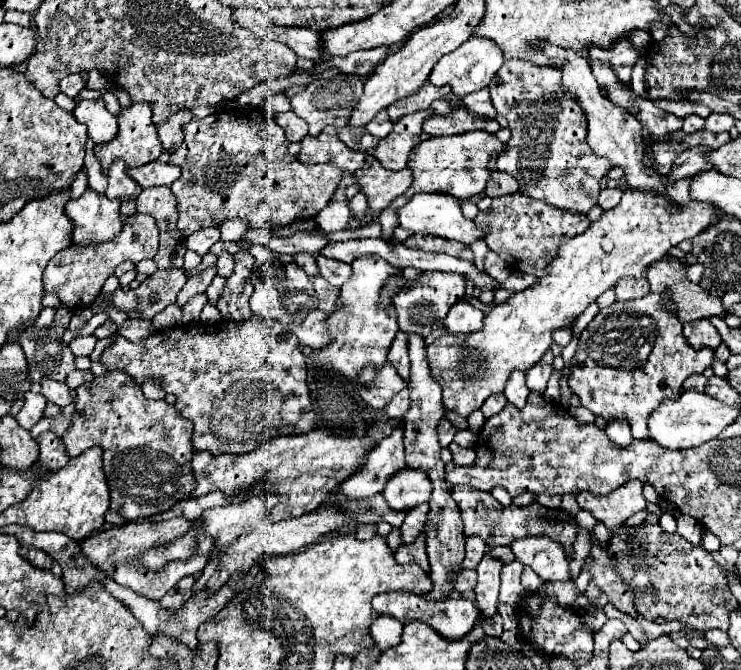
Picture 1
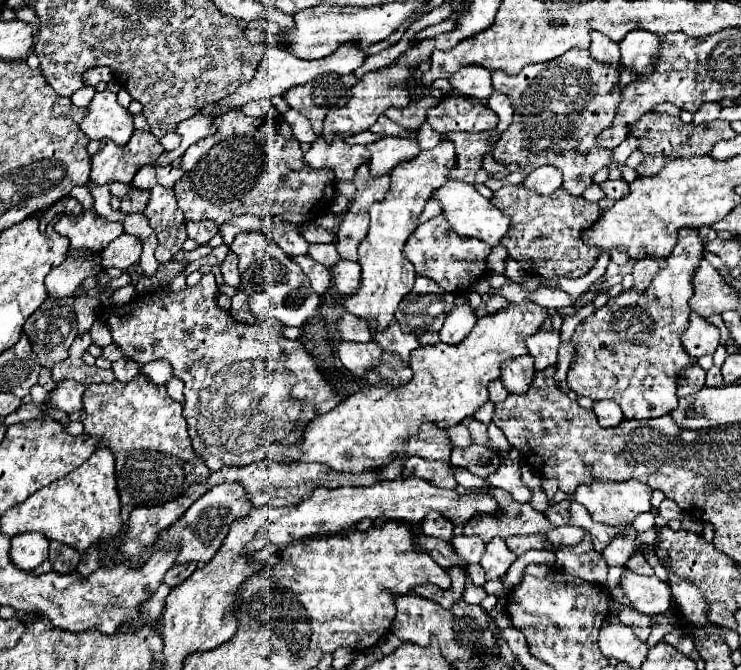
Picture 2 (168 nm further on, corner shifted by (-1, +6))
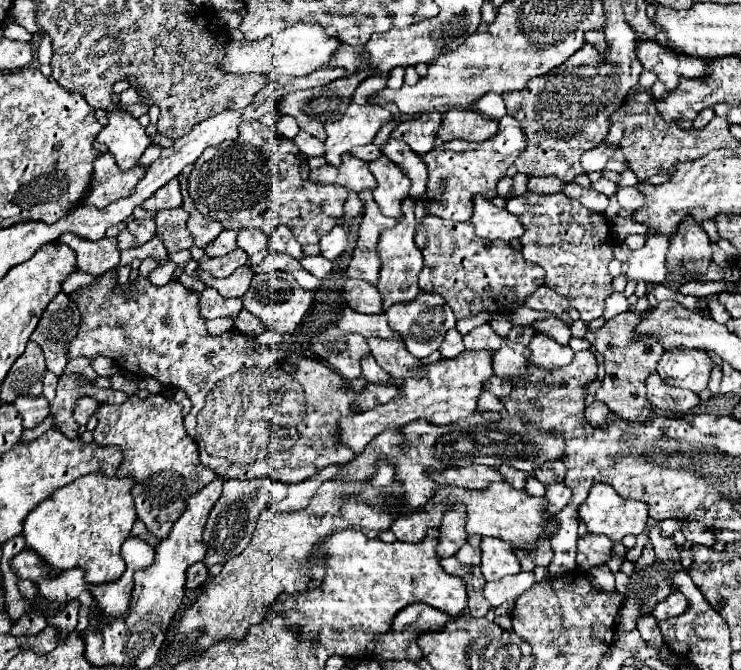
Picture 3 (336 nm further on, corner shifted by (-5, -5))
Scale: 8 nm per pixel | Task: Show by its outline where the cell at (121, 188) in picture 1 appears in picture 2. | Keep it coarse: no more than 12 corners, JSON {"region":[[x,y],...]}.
{"region":[[130,188],[122,212],[144,212],[150,192]]}

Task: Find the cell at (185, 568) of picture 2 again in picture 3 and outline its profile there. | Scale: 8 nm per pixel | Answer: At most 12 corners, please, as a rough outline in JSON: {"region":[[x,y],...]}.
{"region":[[200,561],[188,567],[186,589],[196,589],[208,579],[208,567]]}

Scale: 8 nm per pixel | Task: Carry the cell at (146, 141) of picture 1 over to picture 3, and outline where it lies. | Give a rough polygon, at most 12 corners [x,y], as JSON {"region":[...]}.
{"region":[[104,153],[94,161],[94,187],[82,203],[102,209],[130,197],[146,169],[120,171]]}

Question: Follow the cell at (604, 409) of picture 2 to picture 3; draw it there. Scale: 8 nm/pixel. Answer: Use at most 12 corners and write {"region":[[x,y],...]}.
{"region":[[594,401],[584,409],[586,421],[594,427],[604,425],[608,409]]}

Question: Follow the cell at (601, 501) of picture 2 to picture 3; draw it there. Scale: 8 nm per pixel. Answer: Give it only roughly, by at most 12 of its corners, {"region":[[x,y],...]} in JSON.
{"region":[[596,483],[578,507],[588,533],[622,541],[646,529],[644,503]]}

